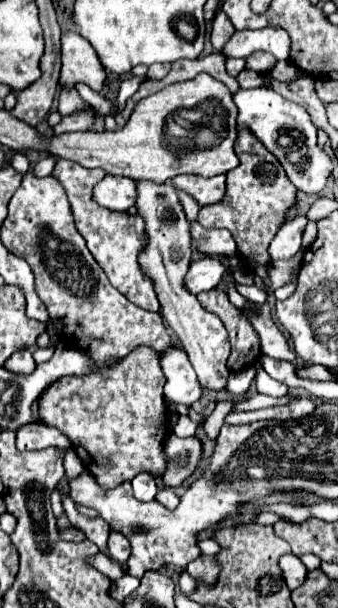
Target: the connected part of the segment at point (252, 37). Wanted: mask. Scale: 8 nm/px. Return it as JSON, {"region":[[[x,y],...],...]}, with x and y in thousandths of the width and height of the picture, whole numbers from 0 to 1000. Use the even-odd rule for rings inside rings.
{"region":[[[781,44],[763,51],[698,51],[657,86],[672,94],[737,94],[751,84],[799,84],[817,97],[852,99],[858,58],[828,44]]]}

